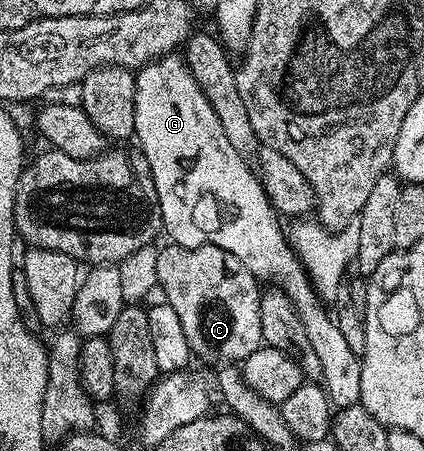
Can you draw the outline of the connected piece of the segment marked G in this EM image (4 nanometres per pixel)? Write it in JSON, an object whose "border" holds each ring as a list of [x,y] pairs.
{"border":[[[171,53],[137,68],[134,76],[134,133],[138,139],[137,150],[148,161],[152,181],[156,185],[156,197],[162,214],[162,226],[165,234],[170,234],[179,247],[200,247],[203,243],[212,243],[232,253],[254,274],[255,279],[269,281],[291,299],[296,313],[304,323],[305,332],[312,341],[313,351],[317,354],[322,370],[321,382],[326,394],[335,408],[357,407],[360,403],[360,373],[362,360],[354,353],[340,333],[335,317],[324,306],[314,291],[313,285],[302,267],[301,261],[294,254],[287,239],[283,224],[278,224],[280,215],[262,188],[259,176],[252,170],[251,164],[232,149],[224,129],[220,129],[220,117],[208,105],[208,97],[200,89],[196,77],[186,68],[185,58]]]}

